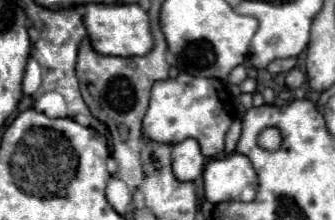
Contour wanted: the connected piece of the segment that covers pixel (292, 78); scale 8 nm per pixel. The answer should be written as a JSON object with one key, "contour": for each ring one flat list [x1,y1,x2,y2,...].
{"contour":[[293,68,291,72,287,72,287,78,285,78,285,84,287,84,287,88,295,90,295,88,303,86,305,82,307,82,307,76,305,76,305,72,301,72,299,68]]}

